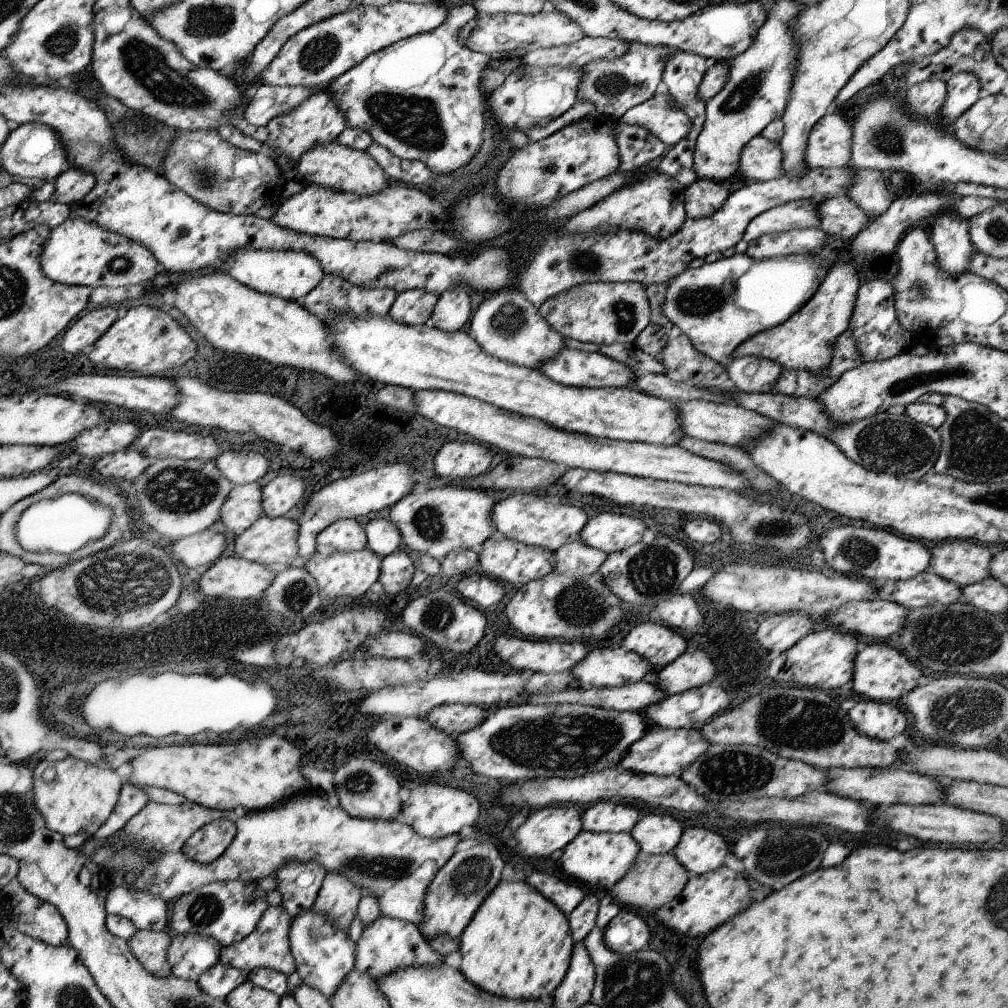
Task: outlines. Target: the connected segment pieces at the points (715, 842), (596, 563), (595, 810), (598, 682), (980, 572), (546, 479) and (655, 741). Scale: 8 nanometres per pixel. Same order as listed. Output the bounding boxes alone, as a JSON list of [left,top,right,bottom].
[[671,826,727,876],[555,540,605,576],[581,802,639,834],[571,648,649,690],[929,540,993,588],[465,456,563,492],[619,728,711,776]]

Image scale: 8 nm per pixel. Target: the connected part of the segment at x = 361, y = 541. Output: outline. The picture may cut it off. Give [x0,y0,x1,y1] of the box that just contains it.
[315,520,367,558]

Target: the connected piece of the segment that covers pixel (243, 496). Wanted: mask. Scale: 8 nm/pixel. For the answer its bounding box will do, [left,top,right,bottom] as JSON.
[219,482,263,536]

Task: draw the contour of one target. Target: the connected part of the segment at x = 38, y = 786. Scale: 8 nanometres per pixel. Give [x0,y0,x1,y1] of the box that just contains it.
[33,756,123,838]

